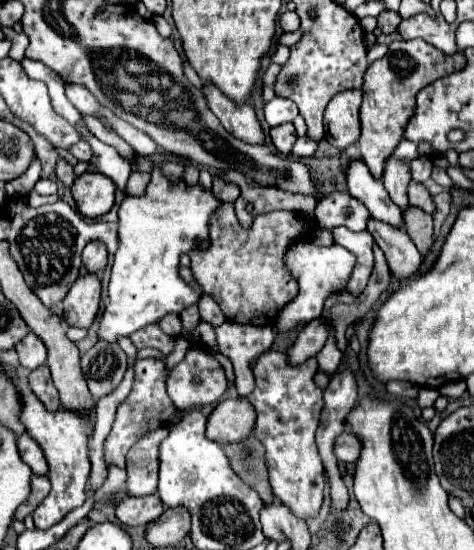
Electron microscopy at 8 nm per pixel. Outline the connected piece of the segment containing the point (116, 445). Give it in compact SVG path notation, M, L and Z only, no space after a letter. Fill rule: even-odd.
M138 359L134 365L134 385L126 401L116 411L116 421L112 425L112 431L104 443L104 457L106 463L114 463L118 467L124 467L124 457L128 449L138 441L140 435L148 433L150 429L158 429L160 425L166 425L168 419L174 415L176 407L172 405L170 397L166 395L166 367L164 361L158 359Z

